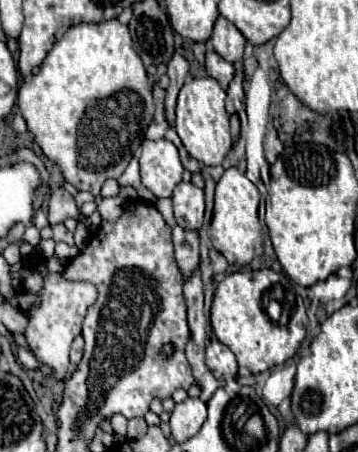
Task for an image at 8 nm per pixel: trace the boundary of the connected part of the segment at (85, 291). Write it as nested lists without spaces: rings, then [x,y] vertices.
[[[31,259],[29,263],[29,275],[23,279],[21,289],[33,293],[39,303],[27,309],[27,329],[25,339],[29,343],[31,353],[35,359],[47,367],[53,369],[49,377],[55,381],[63,381],[69,373],[69,349],[77,335],[81,335],[81,323],[85,317],[85,311],[89,305],[97,299],[97,289],[87,281],[69,281],[63,277],[63,273],[49,273],[43,259]]]

